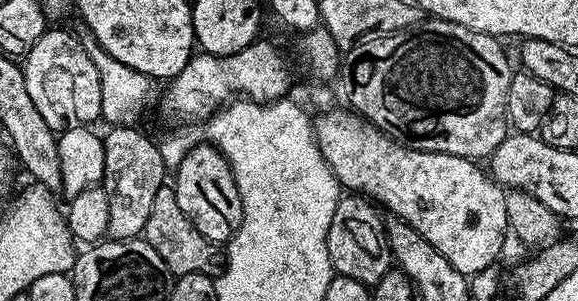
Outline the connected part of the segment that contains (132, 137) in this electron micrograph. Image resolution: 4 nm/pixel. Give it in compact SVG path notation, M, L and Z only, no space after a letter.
M136 125L114 126L104 135L105 177L103 185L109 197L111 216L108 237L113 240L136 238L144 231L147 216L155 204L155 192L166 185L167 167L160 145L152 142Z

